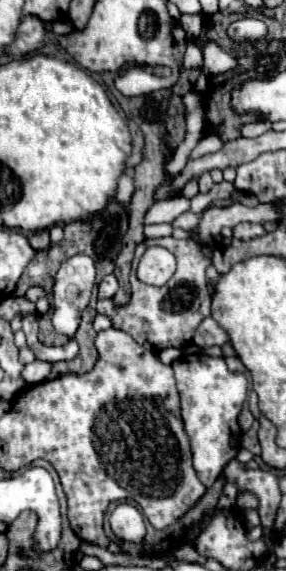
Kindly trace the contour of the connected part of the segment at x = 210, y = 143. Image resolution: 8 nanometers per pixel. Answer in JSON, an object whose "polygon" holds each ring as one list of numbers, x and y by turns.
{"polygon":[[217,135,203,137,203,139,197,143,197,147,191,151,191,155,189,155,189,161,191,161,191,159,199,159,199,157,203,157,203,155,207,155,207,153,219,151,221,147,223,147,223,141,221,141]]}

